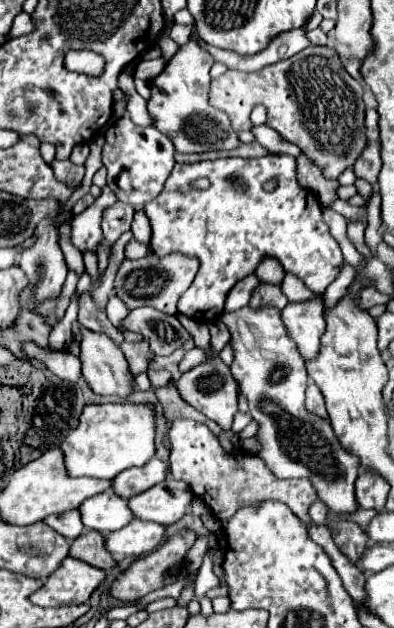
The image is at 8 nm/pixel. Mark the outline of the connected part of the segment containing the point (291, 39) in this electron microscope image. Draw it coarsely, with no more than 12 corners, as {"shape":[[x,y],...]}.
{"shape":[[304,29],[280,33],[254,57],[240,57],[190,39],[230,69],[248,73],[288,59],[310,45]]}

